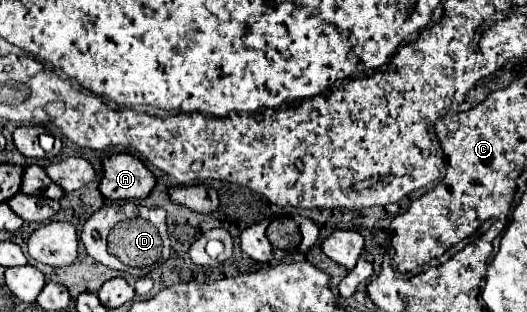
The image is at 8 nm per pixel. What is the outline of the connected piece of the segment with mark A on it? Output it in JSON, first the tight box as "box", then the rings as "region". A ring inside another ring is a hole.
{"box":[100,155,156,201],"region":[[[112,155],[104,161],[100,193],[112,201],[146,199],[156,187],[152,171],[134,155]]]}

